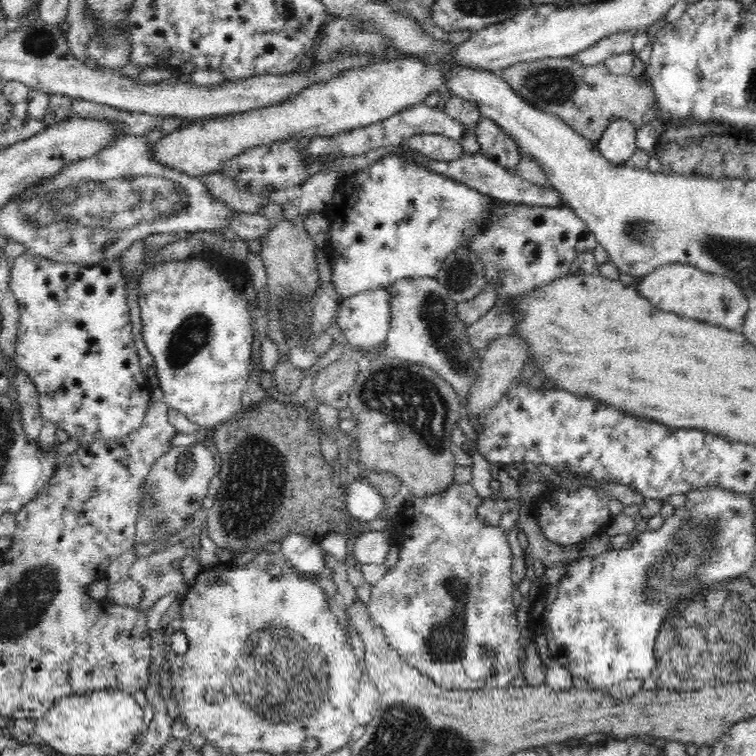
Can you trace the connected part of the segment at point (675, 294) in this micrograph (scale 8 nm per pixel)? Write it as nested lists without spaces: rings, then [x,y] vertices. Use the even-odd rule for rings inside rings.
[[[675,263],[660,266],[639,282],[638,292],[656,308],[728,331],[742,327],[745,314],[753,307],[730,278],[702,272],[697,267]]]

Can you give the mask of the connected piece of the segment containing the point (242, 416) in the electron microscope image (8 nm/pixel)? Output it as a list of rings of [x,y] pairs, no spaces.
[[[271,400],[265,404],[252,406],[234,413],[214,428],[212,440],[216,444],[214,454],[218,474],[222,478],[222,486],[214,498],[214,506],[206,510],[204,528],[207,537],[218,549],[226,549],[231,553],[244,553],[256,550],[270,550],[270,546],[278,546],[288,534],[304,534],[321,542],[328,534],[335,532],[340,536],[360,536],[374,530],[384,530],[382,520],[360,521],[348,512],[345,490],[336,486],[333,466],[326,463],[320,454],[322,440],[309,430],[312,419],[320,421],[315,411],[306,422],[294,422],[294,409],[283,408],[278,401]]]

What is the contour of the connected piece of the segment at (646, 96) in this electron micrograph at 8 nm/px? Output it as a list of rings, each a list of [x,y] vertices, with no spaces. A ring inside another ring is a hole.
[[[571,57],[546,58],[520,62],[499,74],[532,106],[556,115],[591,141],[600,138],[610,119],[622,117],[640,128],[655,115],[654,97],[643,77],[612,74],[604,64],[580,66]]]

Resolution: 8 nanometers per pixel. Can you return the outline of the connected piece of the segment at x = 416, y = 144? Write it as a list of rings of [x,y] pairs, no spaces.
[[[416,133],[404,144],[416,149],[422,156],[439,161],[458,160],[464,154],[463,148],[455,140],[439,134]]]

